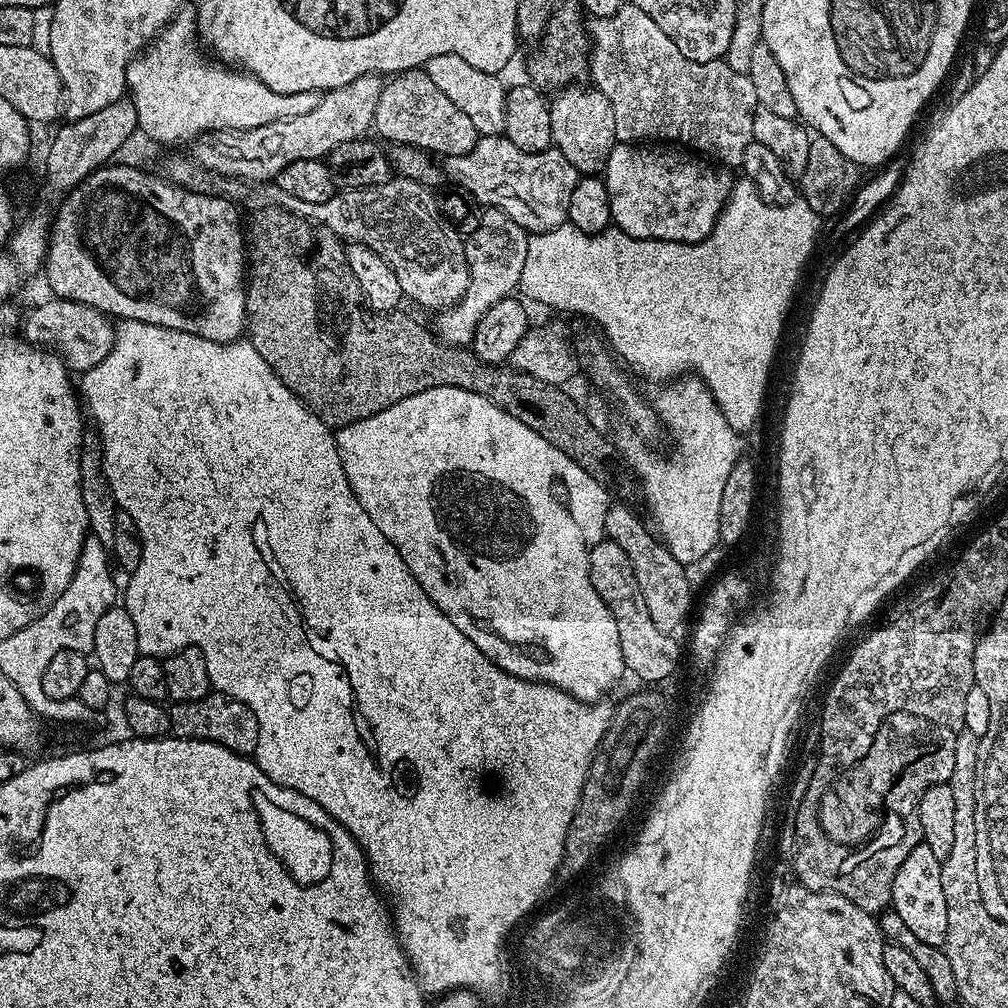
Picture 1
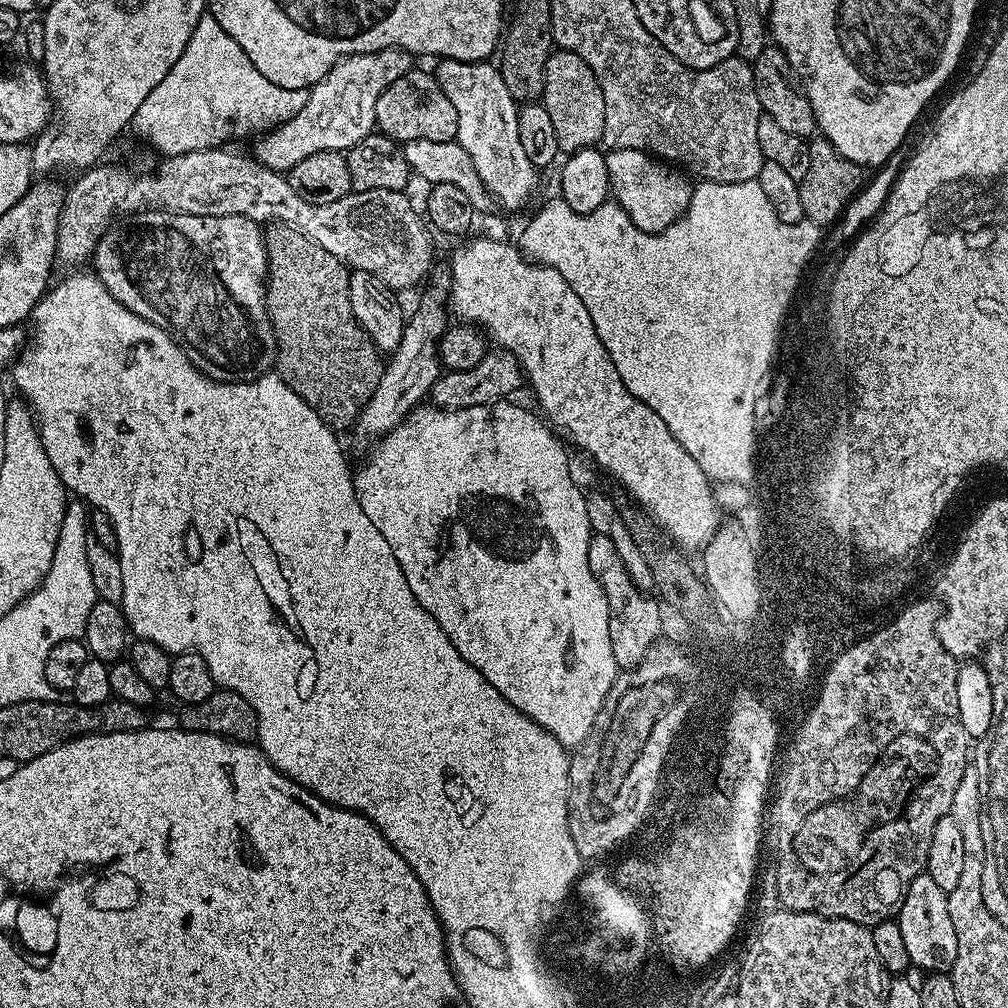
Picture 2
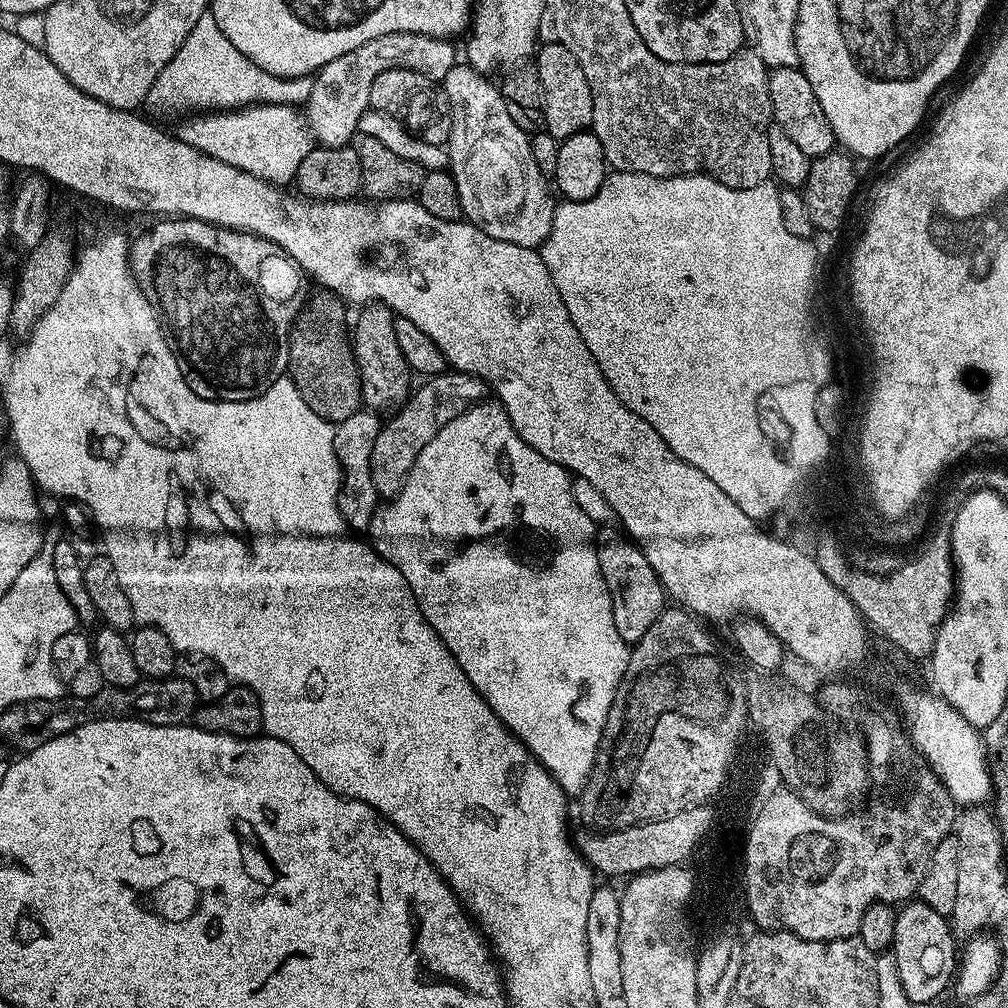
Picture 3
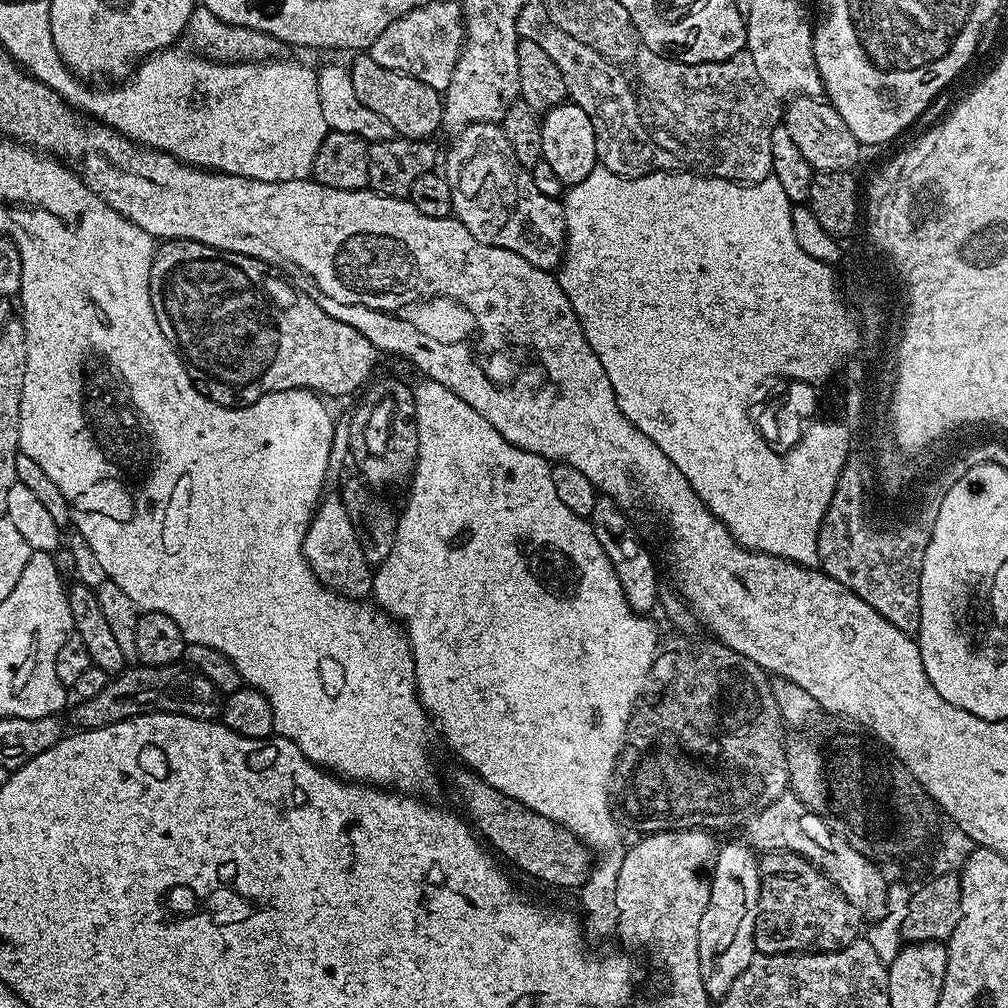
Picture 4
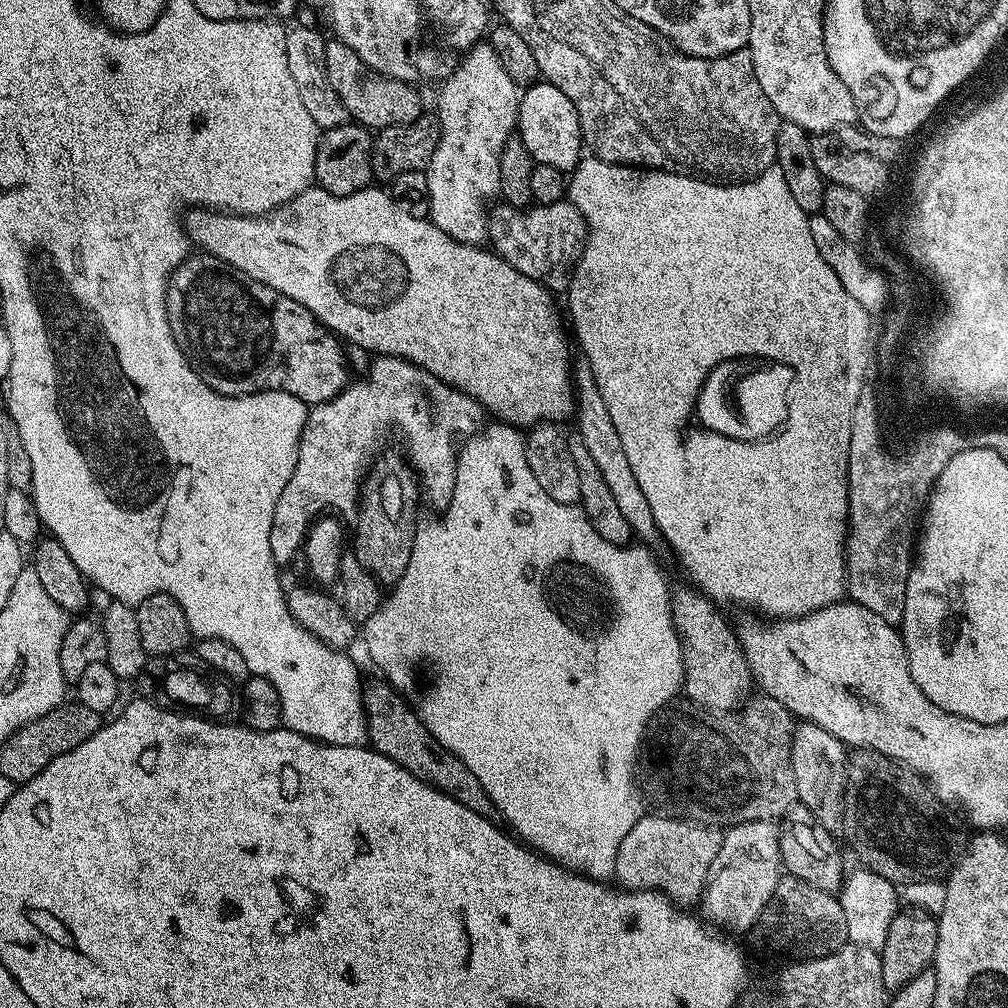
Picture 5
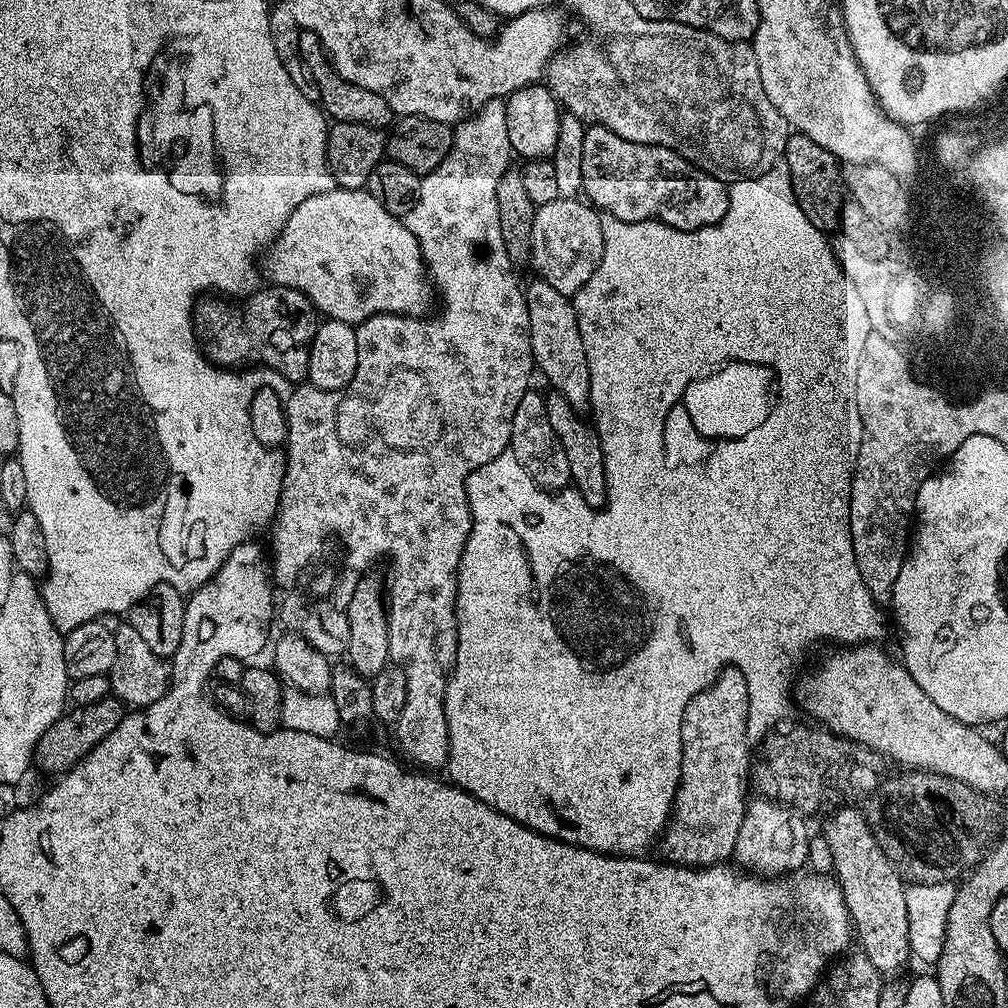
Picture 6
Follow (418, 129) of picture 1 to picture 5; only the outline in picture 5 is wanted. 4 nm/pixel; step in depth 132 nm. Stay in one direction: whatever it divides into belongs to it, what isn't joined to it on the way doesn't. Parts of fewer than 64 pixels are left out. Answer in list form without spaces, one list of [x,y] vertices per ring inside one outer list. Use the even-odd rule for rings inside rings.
[[[329,39],[324,45],[322,53],[322,67],[328,85],[342,98],[349,117],[359,122],[369,130],[379,130],[398,126],[406,122],[414,122],[414,118],[422,115],[420,96],[415,92],[413,85],[406,80],[391,80],[389,76],[380,76],[369,70],[362,58],[350,50],[342,41]]]

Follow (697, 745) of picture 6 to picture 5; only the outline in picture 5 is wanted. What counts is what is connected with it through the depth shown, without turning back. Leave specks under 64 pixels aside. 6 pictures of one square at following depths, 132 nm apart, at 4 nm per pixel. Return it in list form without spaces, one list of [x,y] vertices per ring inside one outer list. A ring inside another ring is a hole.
[[[687,587],[681,592],[673,591],[672,594],[674,626],[684,645],[683,695],[688,695],[687,699],[696,706],[743,705],[753,691],[751,688],[754,688],[754,681],[740,645],[740,637],[734,628],[724,621],[720,614],[721,609],[713,601],[695,587]],[[645,814],[622,840],[615,879],[628,890],[662,892],[681,906],[692,906],[704,894],[706,874],[720,849],[721,829],[705,826],[676,814]]]

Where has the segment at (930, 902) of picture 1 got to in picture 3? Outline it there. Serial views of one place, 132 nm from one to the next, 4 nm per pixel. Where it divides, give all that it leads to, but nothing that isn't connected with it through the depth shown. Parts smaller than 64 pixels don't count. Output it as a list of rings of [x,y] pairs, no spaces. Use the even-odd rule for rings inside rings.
[[[908,902],[896,912],[896,925],[894,926],[893,938],[890,951],[896,957],[896,976],[902,982],[902,990],[906,992],[906,998],[914,1006],[928,1004],[931,1000],[936,1000],[944,991],[949,991],[954,977],[958,971],[958,944],[957,937],[949,921],[930,906],[922,902]]]

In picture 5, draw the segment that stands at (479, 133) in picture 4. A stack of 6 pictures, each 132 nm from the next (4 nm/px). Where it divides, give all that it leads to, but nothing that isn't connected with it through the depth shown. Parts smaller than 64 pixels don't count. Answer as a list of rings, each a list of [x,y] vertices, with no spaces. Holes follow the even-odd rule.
[[[567,202],[527,208],[501,203],[499,207],[493,207],[488,217],[488,237],[496,255],[514,266],[514,270],[543,284],[549,292],[563,293],[588,241],[588,227],[580,211]]]

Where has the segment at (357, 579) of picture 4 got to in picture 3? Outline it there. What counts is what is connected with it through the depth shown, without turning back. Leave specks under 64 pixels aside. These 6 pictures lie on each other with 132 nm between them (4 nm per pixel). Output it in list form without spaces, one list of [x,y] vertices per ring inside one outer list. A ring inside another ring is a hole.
[[[361,410],[350,414],[350,418],[339,421],[332,430],[334,454],[338,458],[342,481],[338,494],[338,510],[345,524],[356,534],[369,531],[372,516],[378,507],[374,482],[370,478],[370,453],[374,451],[374,438],[378,438],[381,427],[381,417],[375,411]]]

